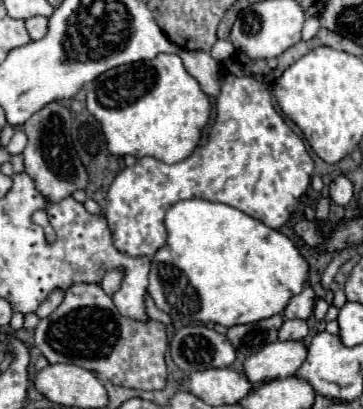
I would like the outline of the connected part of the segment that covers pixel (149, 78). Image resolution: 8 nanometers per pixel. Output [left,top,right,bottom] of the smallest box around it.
[86,54,212,164]

